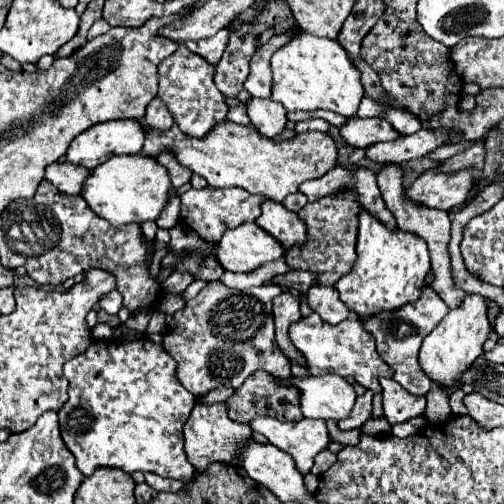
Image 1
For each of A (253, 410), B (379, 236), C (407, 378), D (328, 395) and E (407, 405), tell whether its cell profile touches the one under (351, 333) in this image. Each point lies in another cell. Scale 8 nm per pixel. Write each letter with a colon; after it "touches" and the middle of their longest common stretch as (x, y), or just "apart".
A: apart
B: touches (358, 318)
C: touches (376, 350)
D: touches (332, 372)
E: touches (379, 381)

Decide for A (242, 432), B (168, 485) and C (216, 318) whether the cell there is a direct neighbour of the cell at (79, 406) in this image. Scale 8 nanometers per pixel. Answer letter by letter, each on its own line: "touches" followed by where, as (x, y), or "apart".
A: touches (183, 441)
B: touches (165, 477)
C: touches (175, 371)

